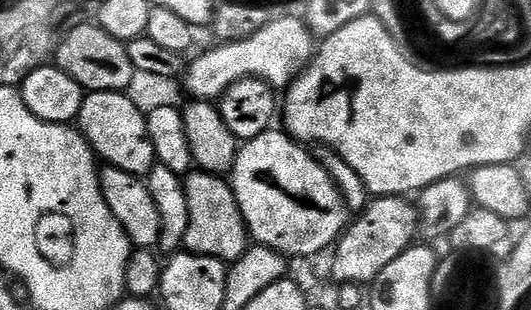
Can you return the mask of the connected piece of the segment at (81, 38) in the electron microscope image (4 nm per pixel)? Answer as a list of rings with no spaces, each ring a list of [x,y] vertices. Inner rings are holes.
[[[94,21],[72,25],[60,39],[53,55],[54,65],[61,72],[73,76],[77,84],[87,92],[127,92],[131,81],[137,78],[133,60],[129,60],[126,45],[109,32],[105,32]],[[80,25],[80,26],[79,26]]]

